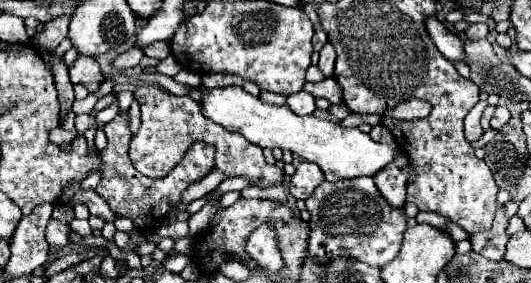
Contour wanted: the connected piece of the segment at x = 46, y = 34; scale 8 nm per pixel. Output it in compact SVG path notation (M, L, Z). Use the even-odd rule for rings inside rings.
M60 17L44 25L42 33L36 37L36 43L40 49L54 49L62 43L62 39L68 35L70 17Z

